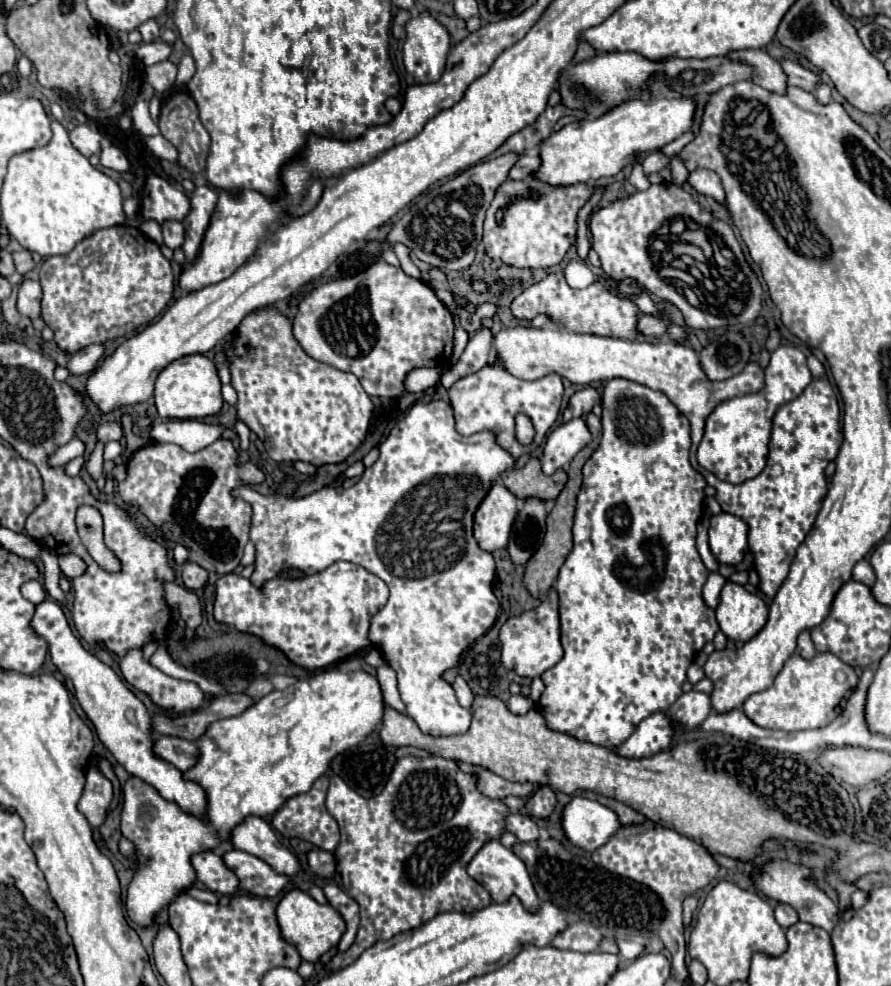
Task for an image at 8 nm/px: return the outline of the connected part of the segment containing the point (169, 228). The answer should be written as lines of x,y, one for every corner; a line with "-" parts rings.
164,222
162,224
162,234
164,234
164,244
172,250
182,248
184,242
184,226
180,222

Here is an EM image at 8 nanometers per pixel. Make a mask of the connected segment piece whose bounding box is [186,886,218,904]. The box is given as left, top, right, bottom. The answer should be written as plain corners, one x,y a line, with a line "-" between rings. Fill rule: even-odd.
194,886
194,888
188,888
186,894
190,894
192,898
196,900
202,900
202,902
210,902
210,904
216,904
218,902
218,896
206,888
200,888
200,886

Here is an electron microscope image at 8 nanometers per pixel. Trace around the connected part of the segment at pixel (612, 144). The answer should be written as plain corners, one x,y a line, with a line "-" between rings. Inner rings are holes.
652,98
648,102
644,100
632,100
616,106
608,114
596,118
596,120
580,120
576,124
566,124
558,132
552,132
544,142
540,144
540,166
532,174
538,182
550,184
550,186
574,186
580,182
594,182
602,176
616,176
624,166
634,162
638,156
646,152
656,152
664,144
676,140
684,132
690,130
692,126
692,116
694,116
694,104
690,98

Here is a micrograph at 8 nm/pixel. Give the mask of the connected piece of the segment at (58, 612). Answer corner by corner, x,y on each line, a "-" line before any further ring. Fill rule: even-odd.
48,598
42,604
38,604
36,614
30,624
48,642
52,662
58,666
58,670
66,678
72,680
74,692
76,692
76,698
78,698
82,710
86,712
88,720
96,728
98,738
114,754
114,758
132,776
138,776
140,780
148,782
148,786
156,786
158,794
164,800
176,802
182,810
188,810
188,814
196,814
196,818
204,818
204,810
208,804
204,788
196,786
196,782
188,782
184,778
184,774
180,770
176,770
176,766
168,766
168,762
164,762
162,758
156,758
156,754
152,754
154,734
152,734
152,726
148,726
148,722
152,722
152,718
150,718
146,706
132,694
132,690
126,688
126,684
118,678
118,674
110,666
102,664
94,654
90,654
82,648
78,638
72,634
58,602

